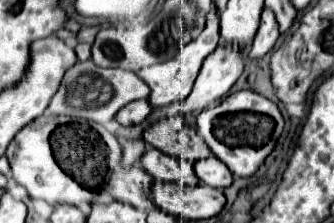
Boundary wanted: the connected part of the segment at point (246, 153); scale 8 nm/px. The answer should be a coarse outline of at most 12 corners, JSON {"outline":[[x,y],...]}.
{"outline":[[251,90],[197,116],[197,132],[249,178],[281,138],[279,106]]}

